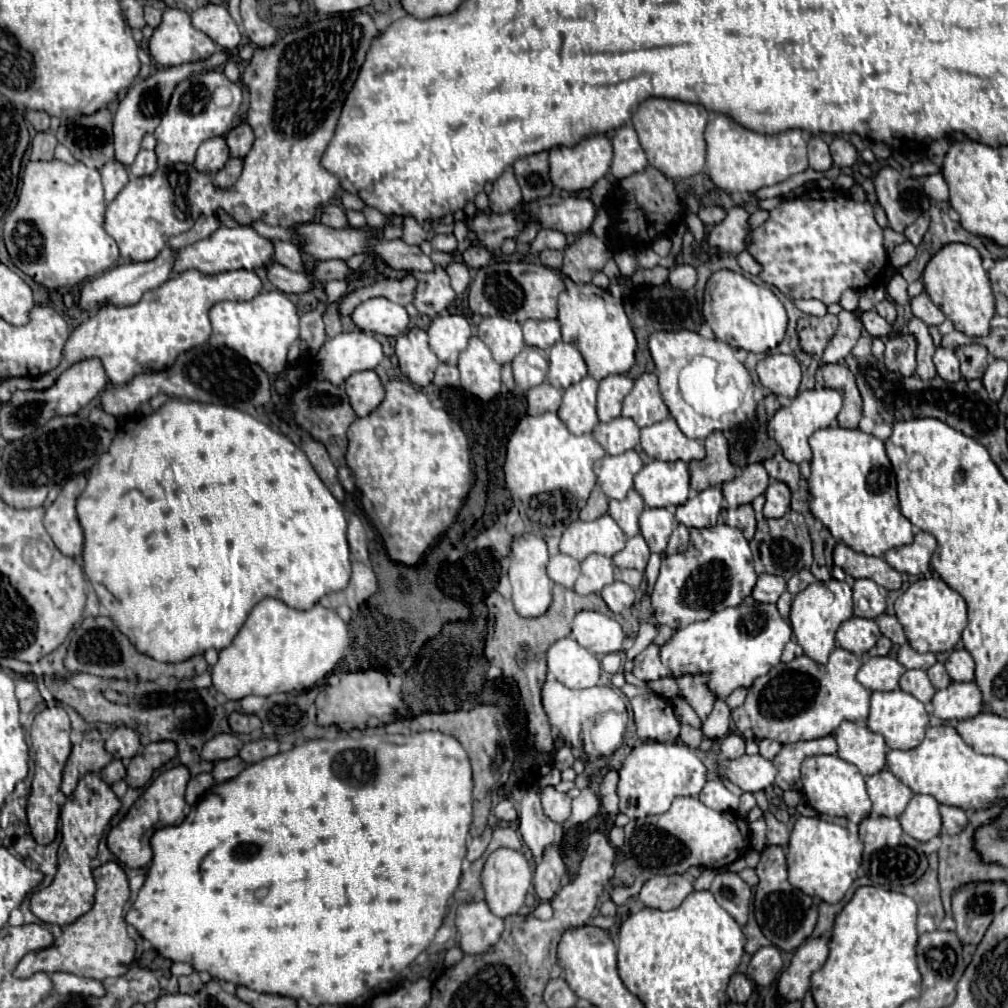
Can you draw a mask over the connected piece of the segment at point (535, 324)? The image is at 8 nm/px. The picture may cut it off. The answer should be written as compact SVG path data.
M557 298L557 318L527 320L525 324L519 324L519 326L523 332L523 342L533 348L544 349L547 352L547 364L549 364L549 346L555 342L563 342L561 322L559 322L559 298Z

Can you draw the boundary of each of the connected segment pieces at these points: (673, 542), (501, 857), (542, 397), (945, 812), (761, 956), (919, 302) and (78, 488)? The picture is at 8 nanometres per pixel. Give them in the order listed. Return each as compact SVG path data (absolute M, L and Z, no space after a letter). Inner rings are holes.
M679 524L679 528L677 528L677 530L671 534L671 538L669 538L667 554L685 552L685 550L687 550L687 544L689 544L689 530L687 530L687 526Z
M497 848L495 852L491 852L491 856L487 858L483 872L481 872L485 902L489 904L491 912L501 918L517 914L521 910L521 906L525 904L525 894L531 886L531 878L533 878L533 874L531 874L529 862L523 856L523 852L511 850L511 848Z
M543 382L527 392L527 414L545 414L545 412L557 412L561 404L561 390L553 388L549 382Z
M941 804L939 806L939 812L941 812L941 818L943 818L943 828L945 832L961 832L967 824L967 814L965 810L961 808L955 808L955 806L945 806Z
M765 946L753 954L747 974L753 978L757 986L769 986L771 982L775 982L781 970L783 970L783 958L779 948Z
M921 292L921 294L915 296L915 298L911 298L911 310L913 310L913 314L915 314L917 318L921 318L927 326L939 326L939 324L945 320L943 312L929 300L929 296L927 296L925 292Z
M83 474L73 476L59 492L57 500L45 512L45 528L51 534L55 546L65 556L79 556L83 548L83 532L75 516L75 500L83 492L87 478Z

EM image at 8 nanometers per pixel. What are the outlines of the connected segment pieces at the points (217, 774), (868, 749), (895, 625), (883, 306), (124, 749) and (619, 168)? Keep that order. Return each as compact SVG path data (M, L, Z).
M235 756L235 758L229 758L229 760L219 760L215 762L213 770L211 770L211 776L215 778L215 782L225 782L225 780L231 780L235 778L247 764Z
M841 722L835 730L835 740L839 746L837 756L855 764L863 776L873 776L885 768L887 744L865 724Z
M881 614L881 616L877 616L877 624L879 624L883 636L887 636L893 644L899 644L899 646L901 646L901 644L907 642L907 638L905 638L905 634L903 634L903 628L901 628L901 624L897 622L895 616Z
M881 300L881 302L877 304L877 314L879 314L881 318L885 318L887 322L893 322L895 316L897 316L895 306L893 306L893 302L889 302L889 300Z
M119 726L115 728L115 732L107 738L107 744L105 744L105 750L109 754L113 754L113 758L119 758L119 760L129 760L137 754L139 750L139 736L127 728L127 726Z
M621 126L613 138L613 162L611 172L617 180L641 172L647 166L647 156L637 140L637 132L631 126Z

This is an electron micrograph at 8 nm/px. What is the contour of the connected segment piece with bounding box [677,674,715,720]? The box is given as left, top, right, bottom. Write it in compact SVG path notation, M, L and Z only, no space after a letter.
M687 674L687 676L681 676L677 680L681 696L691 704L691 708L697 712L697 716L701 720L705 720L709 716L709 712L713 710L713 702L715 702L715 696L711 696L705 682L707 680L705 680L703 674L699 674L699 676Z

